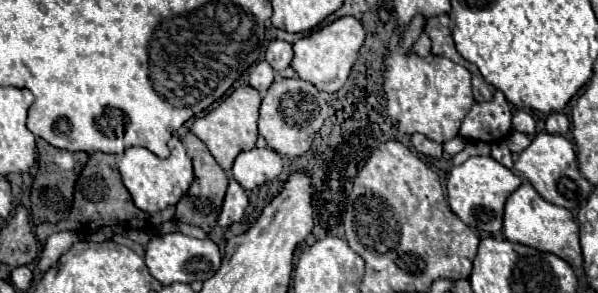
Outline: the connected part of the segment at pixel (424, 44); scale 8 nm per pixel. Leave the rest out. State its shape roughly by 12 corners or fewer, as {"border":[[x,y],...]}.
{"border":[[419,36],[417,42],[409,48],[409,54],[429,56],[431,40]]}

